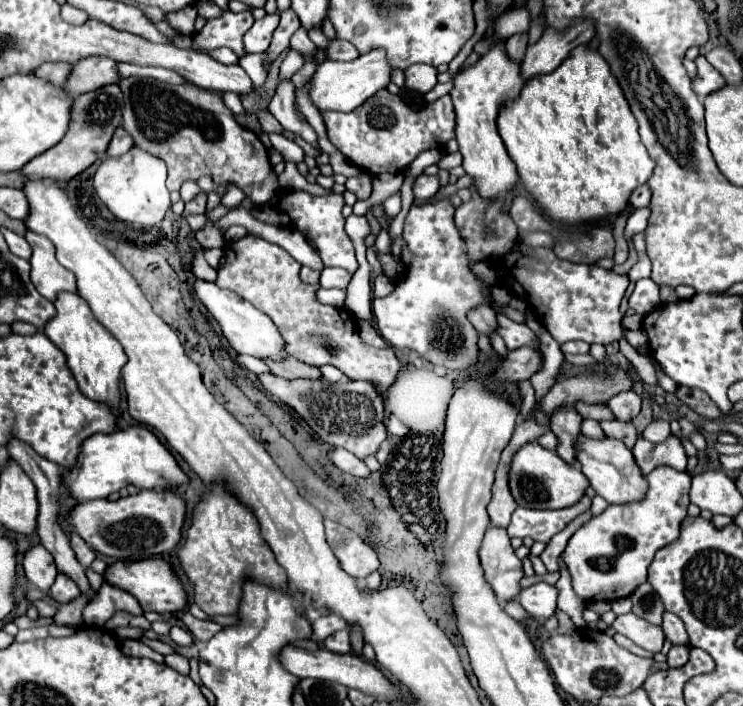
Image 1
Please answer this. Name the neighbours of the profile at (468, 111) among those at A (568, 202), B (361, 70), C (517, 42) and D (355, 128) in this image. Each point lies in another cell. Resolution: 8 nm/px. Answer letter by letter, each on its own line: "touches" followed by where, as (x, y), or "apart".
A: touches (500, 135)
B: apart
C: touches (508, 55)
D: touches (454, 115)

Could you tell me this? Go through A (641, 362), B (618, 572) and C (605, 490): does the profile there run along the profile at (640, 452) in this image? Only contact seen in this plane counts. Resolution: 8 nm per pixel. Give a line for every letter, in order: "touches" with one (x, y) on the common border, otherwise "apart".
A: apart
B: touches (669, 467)
C: touches (637, 464)

